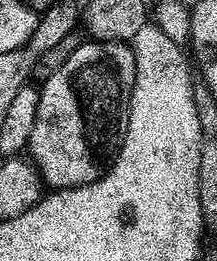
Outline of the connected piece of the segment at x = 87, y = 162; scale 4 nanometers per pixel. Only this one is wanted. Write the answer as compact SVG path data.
M84 41L78 49L74 49L74 53L70 53L58 70L45 78L48 80L44 87L39 88L40 104L30 152L35 166L46 176L47 182L49 179L56 186L53 188L81 187L84 183L93 183L108 170L124 144L135 76L136 55L127 42Z

